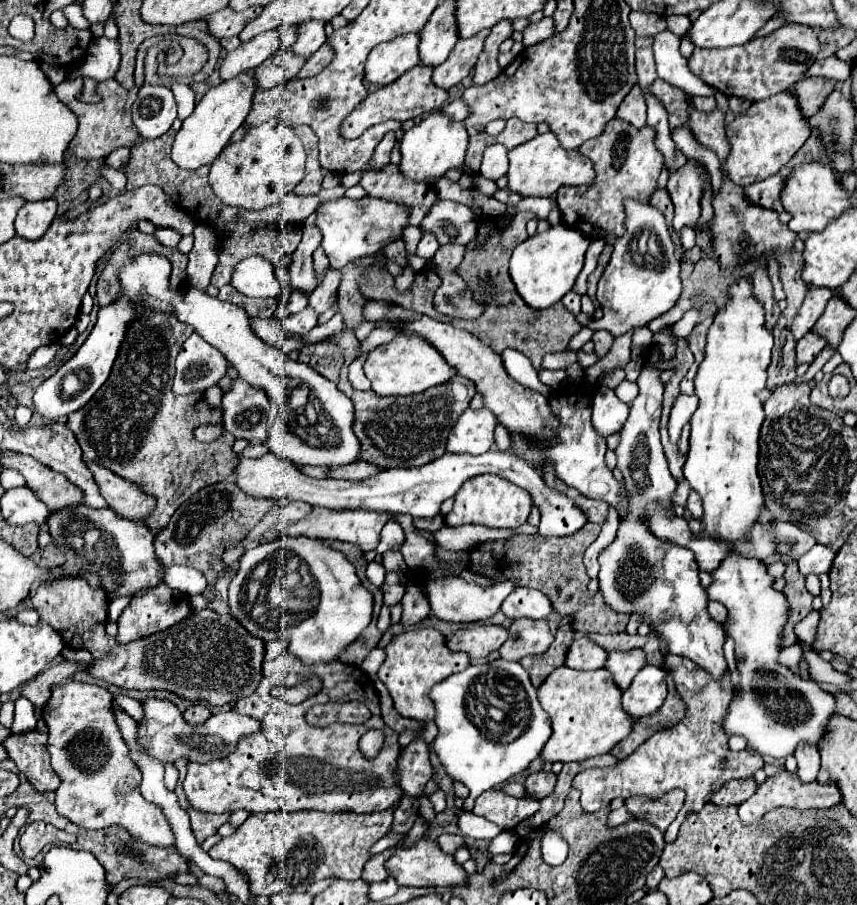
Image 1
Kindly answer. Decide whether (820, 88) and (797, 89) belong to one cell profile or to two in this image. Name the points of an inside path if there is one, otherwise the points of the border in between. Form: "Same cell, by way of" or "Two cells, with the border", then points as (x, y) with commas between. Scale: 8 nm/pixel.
Same cell, by way of (808, 89)

